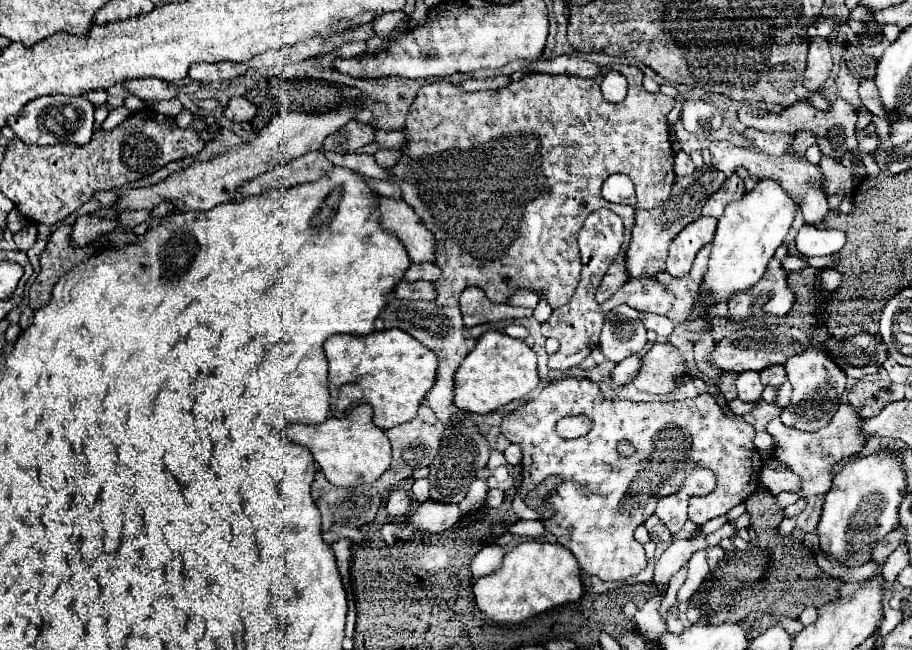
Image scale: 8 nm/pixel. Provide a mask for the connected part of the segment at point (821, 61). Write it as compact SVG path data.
M812 38L808 50L808 68L804 72L804 86L808 90L818 90L832 70L830 42L826 38Z

